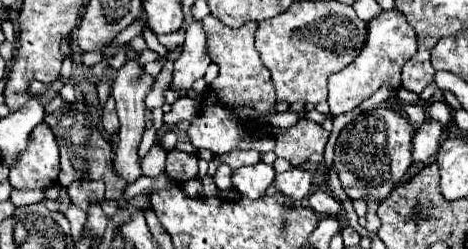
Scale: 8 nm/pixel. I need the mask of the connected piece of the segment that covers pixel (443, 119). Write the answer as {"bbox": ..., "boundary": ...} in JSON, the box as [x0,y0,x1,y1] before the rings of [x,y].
{"bbox":[427,102,452,128],"boundary":[[[434,102],[428,107],[427,111],[432,117],[435,117],[435,120],[438,120],[444,128],[452,124],[451,108],[445,102]]]}

